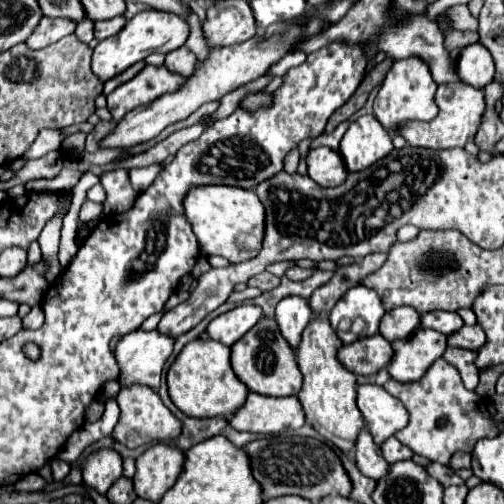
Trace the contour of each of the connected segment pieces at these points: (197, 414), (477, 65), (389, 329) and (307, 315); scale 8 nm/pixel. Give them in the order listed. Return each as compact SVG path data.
M210 338L194 340L182 348L182 352L176 356L174 364L168 370L168 392L172 402L186 414L194 418L214 418L214 416L226 416L230 418L242 402L246 402L246 396L250 390L246 390L246 384L234 376L234 370L230 368L230 348L222 342L214 342Z
M470 44L460 52L456 72L462 82L474 86L474 88L484 88L494 80L496 68L490 52L482 48L482 44Z
M402 306L402 308L394 308L384 314L380 322L380 334L386 340L394 342L398 338L410 336L410 332L416 332L418 326L420 326L418 312L414 312L412 306Z
M286 296L276 306L276 322L280 326L282 336L288 340L292 348L298 346L300 334L310 322L312 312L308 306L308 300L302 296Z

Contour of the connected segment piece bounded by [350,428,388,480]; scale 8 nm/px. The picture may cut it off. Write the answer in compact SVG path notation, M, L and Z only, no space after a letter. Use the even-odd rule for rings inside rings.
M362 428L362 432L358 432L358 440L350 452L356 460L358 470L364 476L378 480L388 472L388 462L382 458L380 446L372 442L372 436L366 428Z

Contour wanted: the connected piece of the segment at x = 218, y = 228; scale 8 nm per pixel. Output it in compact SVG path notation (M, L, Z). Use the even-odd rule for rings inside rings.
M218 184L190 188L184 200L184 216L190 220L198 246L206 256L218 254L230 260L230 264L238 264L254 258L262 248L264 206L252 190Z

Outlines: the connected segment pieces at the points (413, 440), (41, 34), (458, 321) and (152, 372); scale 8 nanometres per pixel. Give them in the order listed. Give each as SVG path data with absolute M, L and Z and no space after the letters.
M442 358L428 368L422 380L410 384L388 380L384 388L392 396L400 398L410 414L408 426L402 428L396 438L412 448L414 454L426 456L432 462L448 464L454 452L472 452L480 438L494 438L500 432L500 424L490 416L488 400L474 390L466 390L458 370Z
M42 18L38 28L34 28L30 40L26 40L26 46L30 50L40 50L40 48L46 48L48 44L54 44L58 42L60 38L68 36L68 34L74 34L74 28L76 24L72 24L72 20L64 20L64 18Z
M428 312L422 316L422 328L430 328L436 332L442 332L444 336L450 336L462 328L464 320L456 312Z
M134 330L116 346L116 360L122 382L142 382L154 390L160 386L160 374L174 350L174 338L158 330Z

